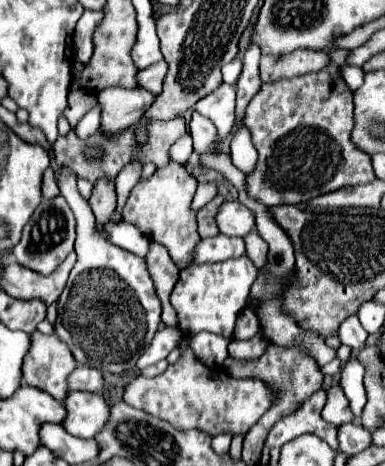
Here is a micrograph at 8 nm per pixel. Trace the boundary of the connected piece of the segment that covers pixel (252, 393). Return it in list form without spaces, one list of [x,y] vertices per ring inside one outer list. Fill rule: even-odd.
[[[185,350],[163,374],[155,378],[133,378],[125,386],[123,400],[133,408],[141,408],[161,420],[167,420],[177,426],[177,430],[201,428],[215,436],[219,432],[245,434],[273,404],[273,390],[269,390],[261,380],[235,380],[223,368],[207,368],[199,362],[193,350]]]

